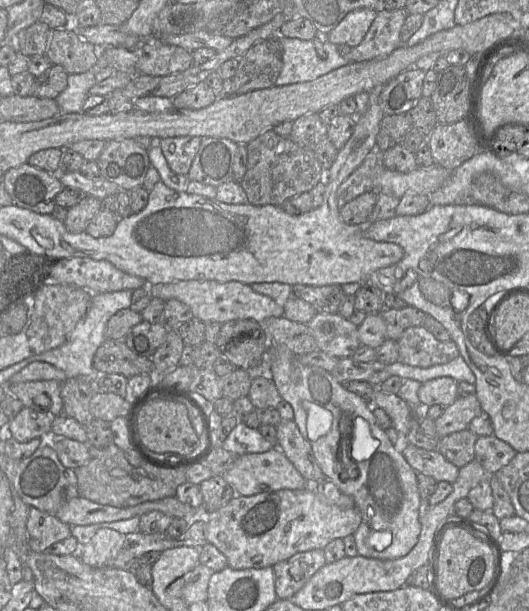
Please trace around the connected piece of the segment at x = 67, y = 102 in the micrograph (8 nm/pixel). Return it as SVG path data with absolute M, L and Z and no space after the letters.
M106 66L97 71L87 71L80 74L69 74L67 87L56 97L61 113L82 113L83 104L89 95L89 90L100 81L103 81L117 71Z

